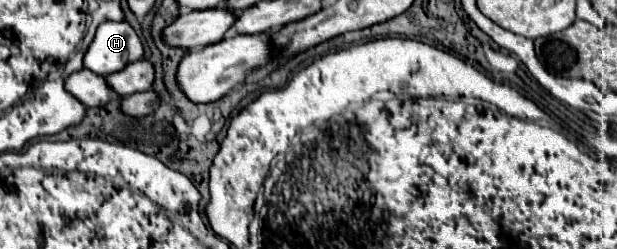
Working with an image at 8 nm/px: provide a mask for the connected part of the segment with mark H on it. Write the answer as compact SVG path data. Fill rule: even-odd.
M106 21L98 27L96 37L84 55L84 67L98 75L110 75L122 71L128 63L142 59L142 55L142 39L130 23Z

